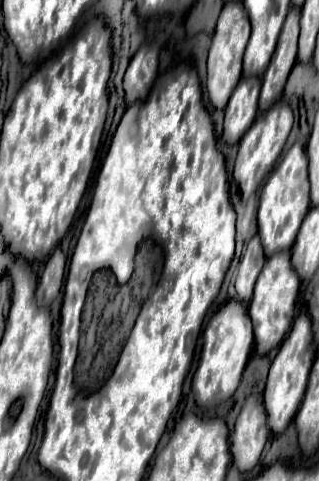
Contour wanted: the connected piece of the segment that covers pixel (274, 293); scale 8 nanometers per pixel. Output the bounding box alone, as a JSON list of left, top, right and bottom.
[249,250,299,354]

